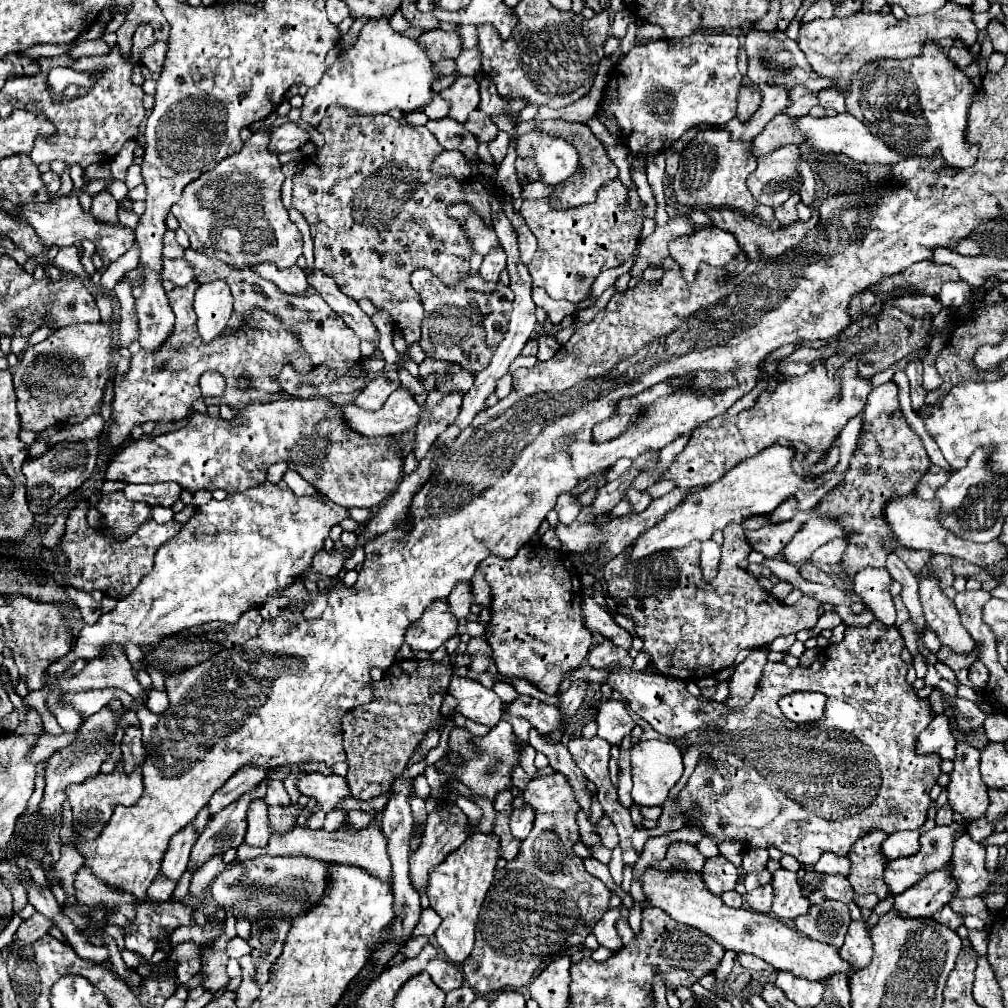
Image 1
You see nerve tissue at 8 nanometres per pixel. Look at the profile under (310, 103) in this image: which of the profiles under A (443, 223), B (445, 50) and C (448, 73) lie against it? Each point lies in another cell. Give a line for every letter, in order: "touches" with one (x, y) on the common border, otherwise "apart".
A: touches (350, 112)
B: touches (425, 50)
C: touches (433, 76)

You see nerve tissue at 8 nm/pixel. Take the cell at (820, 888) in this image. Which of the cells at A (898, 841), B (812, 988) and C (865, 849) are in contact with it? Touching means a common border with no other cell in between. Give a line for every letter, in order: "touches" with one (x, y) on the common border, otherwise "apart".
A: apart
B: apart
C: touches (850, 885)

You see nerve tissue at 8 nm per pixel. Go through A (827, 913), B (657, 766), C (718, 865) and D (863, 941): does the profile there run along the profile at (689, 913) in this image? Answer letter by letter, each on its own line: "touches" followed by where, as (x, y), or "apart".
A: touches (812, 938)
B: apart
C: touches (707, 886)
D: touches (844, 960)

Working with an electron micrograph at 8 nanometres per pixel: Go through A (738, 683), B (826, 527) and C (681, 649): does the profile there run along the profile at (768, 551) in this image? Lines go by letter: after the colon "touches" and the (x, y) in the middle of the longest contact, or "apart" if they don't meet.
A: apart
B: touches (788, 542)
C: touches (747, 540)

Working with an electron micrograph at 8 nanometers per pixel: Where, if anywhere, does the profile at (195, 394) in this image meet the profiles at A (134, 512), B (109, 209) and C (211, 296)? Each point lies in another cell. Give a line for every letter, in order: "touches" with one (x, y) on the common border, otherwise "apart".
A: apart
B: apart
C: touches (195, 320)

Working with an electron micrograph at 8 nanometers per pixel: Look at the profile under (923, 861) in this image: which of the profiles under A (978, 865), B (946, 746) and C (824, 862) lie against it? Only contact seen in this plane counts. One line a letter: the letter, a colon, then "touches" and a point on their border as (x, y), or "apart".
A: touches (952, 845)
B: apart
C: apart

